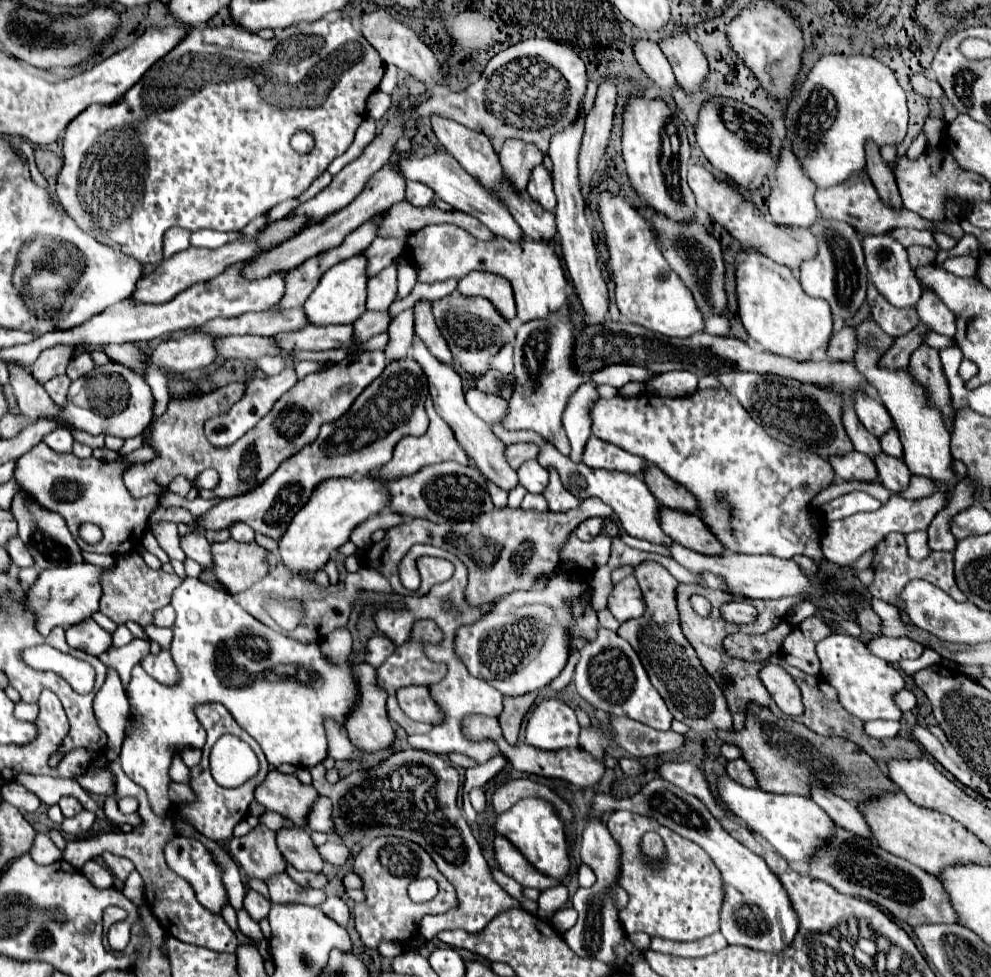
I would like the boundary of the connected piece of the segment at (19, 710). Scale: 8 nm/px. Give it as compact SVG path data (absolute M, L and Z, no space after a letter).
M17 703L15 705L15 717L23 721L35 721L39 715L39 705L27 705L27 703Z

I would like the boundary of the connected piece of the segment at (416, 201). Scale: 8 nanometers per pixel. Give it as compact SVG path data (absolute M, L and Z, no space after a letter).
M407 181L407 201L415 207L425 207L435 199L435 191L423 183Z

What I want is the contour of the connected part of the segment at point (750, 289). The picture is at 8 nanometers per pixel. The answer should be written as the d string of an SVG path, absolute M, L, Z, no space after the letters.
M743 247L737 257L735 275L739 319L749 337L753 337L765 351L795 361L809 361L815 349L829 345L833 333L831 309L827 301L803 293L791 269L771 261L755 249Z

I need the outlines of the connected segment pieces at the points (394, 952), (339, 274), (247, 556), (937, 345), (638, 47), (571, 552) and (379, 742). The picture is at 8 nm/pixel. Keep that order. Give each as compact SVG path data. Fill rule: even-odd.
M383 941L378 947L378 951L382 957L390 959L395 958L402 951L402 945L398 942Z
M363 253L331 267L319 281L319 285L315 287L315 291L309 295L309 299L305 301L303 309L307 313L307 319L313 325L331 325L335 323L353 323L363 311L367 311L365 307L367 301L367 257L363 257Z
M229 539L225 543L213 543L211 551L215 575L231 595L249 589L255 581L269 573L269 565L265 563L267 551L255 541L239 543Z
M935 332L927 333L927 335L925 335L923 338L923 342L937 350L953 345L953 340L951 338L937 334Z
M637 39L633 43L633 53L637 63L641 65L641 69L657 83L657 87L661 87L665 93L669 93L675 87L675 77L671 71L671 65L667 61L667 57L663 57L659 45L651 39Z
M575 533L569 535L565 547L561 549L561 559L573 559L577 561L577 573L587 577L597 567L605 565L611 555L611 537L601 533L593 541L581 541Z
M361 663L361 665L355 665L353 669L355 669L357 685L359 685L359 691L361 691L361 701L359 701L359 707L355 709L355 713L351 713L349 721L345 723L347 735L349 735L351 743L357 749L363 749L367 753L375 753L375 751L387 749L395 741L395 729L391 727L389 715L387 715L387 703L385 703L387 701L387 693L375 681L375 667L371 667L369 663Z

